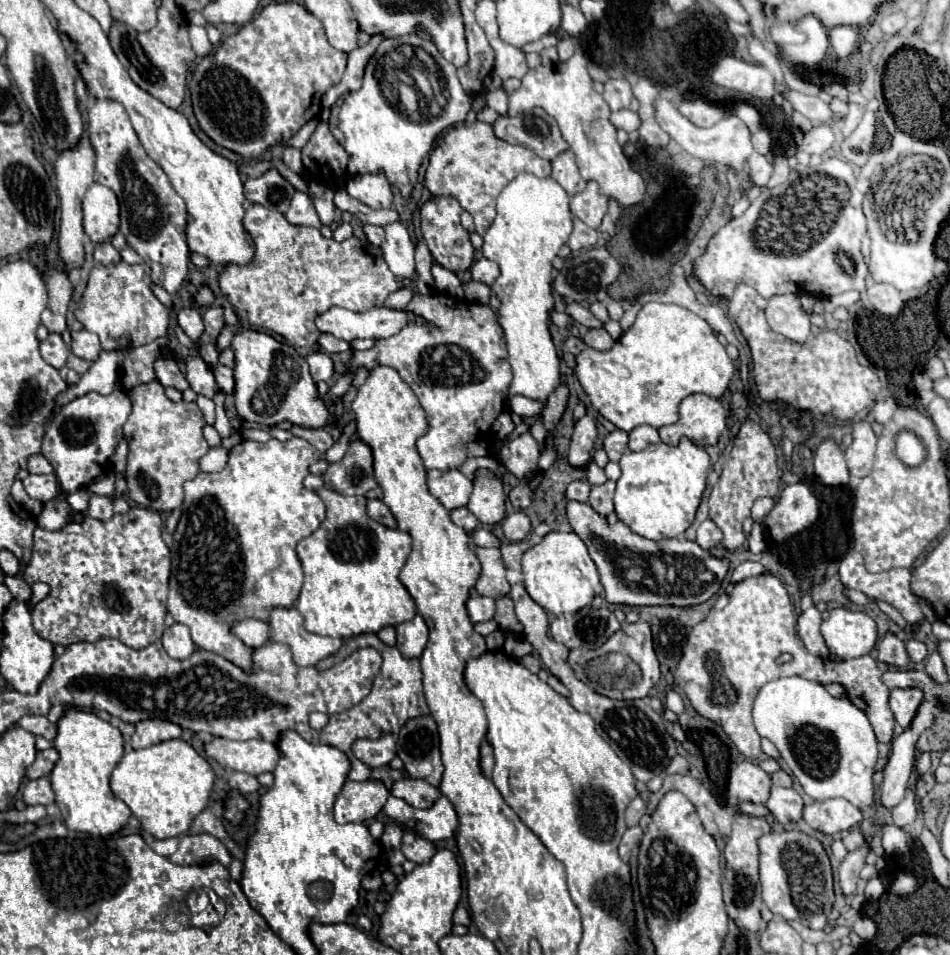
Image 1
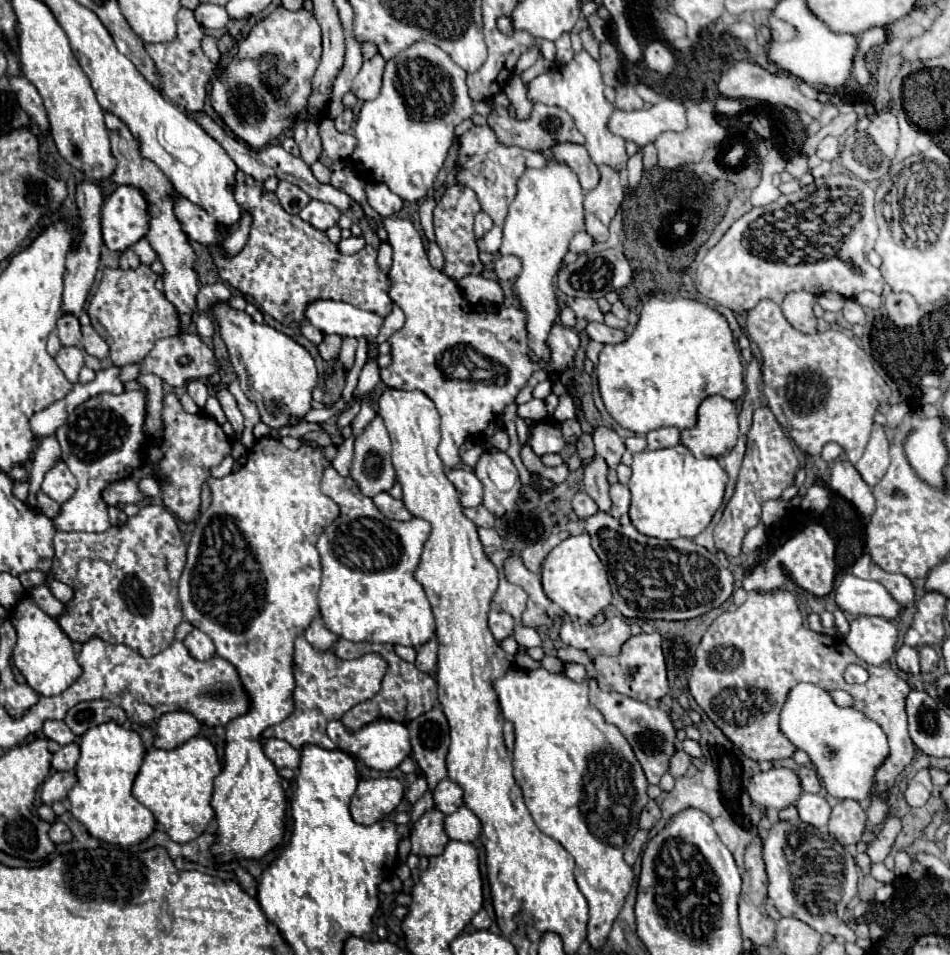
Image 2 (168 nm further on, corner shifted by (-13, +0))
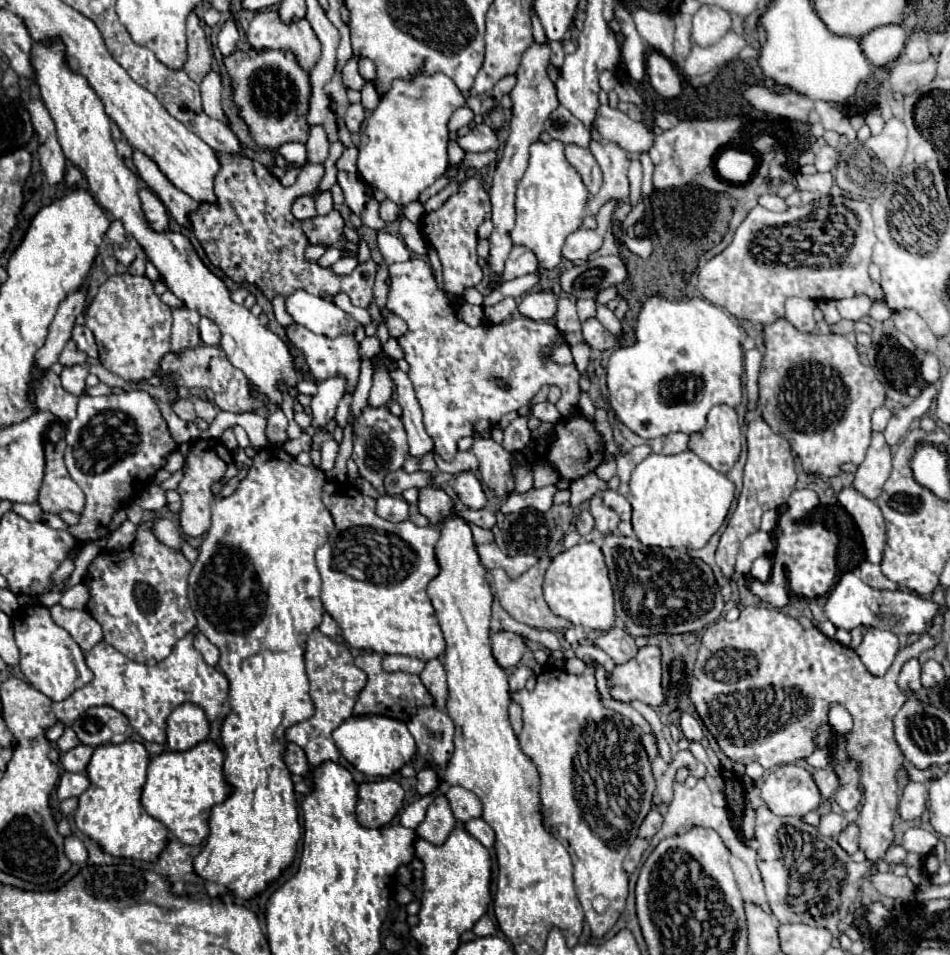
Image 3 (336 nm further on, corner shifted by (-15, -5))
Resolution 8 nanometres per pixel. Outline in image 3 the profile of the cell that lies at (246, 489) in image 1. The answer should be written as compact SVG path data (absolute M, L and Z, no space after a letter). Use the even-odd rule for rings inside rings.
M261 448L237 490L211 504L211 528L199 546L199 558L189 574L189 602L197 618L197 628L219 648L219 668L231 684L231 714L221 728L225 748L223 776L231 786L231 794L211 810L211 832L201 854L195 858L195 872L209 882L227 886L239 898L253 898L263 892L291 864L301 838L293 780L281 758L285 750L281 742L289 726L311 718L315 710L309 698L303 650L307 636L319 626L323 616L315 550L327 542L333 530L331 512L321 500L325 480L325 474L317 466L299 464L283 448Z

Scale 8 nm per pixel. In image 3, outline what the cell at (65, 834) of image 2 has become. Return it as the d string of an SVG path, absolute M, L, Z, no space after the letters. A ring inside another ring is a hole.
M65 836L65 844L63 844L63 850L67 854L67 858L71 862L85 862L87 860L87 850L83 846L83 842L77 838L77 836Z

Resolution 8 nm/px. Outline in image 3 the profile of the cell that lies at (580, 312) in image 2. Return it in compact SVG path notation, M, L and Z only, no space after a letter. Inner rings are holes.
M577 300L579 320L585 322L587 318L593 318L593 316L595 316L595 308L597 308L597 304L595 304L593 300Z

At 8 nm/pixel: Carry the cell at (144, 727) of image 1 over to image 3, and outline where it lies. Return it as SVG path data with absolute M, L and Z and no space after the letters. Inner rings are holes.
M181 704L167 718L167 748L169 750L189 750L203 742L209 734L209 722L205 712L195 704Z

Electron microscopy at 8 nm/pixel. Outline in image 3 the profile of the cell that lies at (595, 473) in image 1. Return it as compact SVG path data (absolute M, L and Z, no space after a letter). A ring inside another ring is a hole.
M589 472L589 474L585 474L585 476L581 476L581 478L571 482L571 486L569 486L569 490L571 490L571 502L569 504L577 506L577 504L589 500L595 492L601 494L607 488L609 488L609 484L605 480L601 480L595 472Z

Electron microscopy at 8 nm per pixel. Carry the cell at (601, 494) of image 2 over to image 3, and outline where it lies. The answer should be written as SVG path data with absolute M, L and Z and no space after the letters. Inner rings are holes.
M595 494L595 496L591 498L589 512L593 514L593 518L595 518L595 528L597 528L601 534L617 532L619 516L615 514L615 510L611 510L609 506L605 506L605 504L603 504L603 500L601 500L601 496L599 496L599 494Z

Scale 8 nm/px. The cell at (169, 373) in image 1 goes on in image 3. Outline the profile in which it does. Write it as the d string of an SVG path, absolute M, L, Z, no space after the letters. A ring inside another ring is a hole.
M195 398L195 412L199 418L203 418L205 422L213 422L213 418L217 416L217 408L213 402L209 400L203 400L203 398Z

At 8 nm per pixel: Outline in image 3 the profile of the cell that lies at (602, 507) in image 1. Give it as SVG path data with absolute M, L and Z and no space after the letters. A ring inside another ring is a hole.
M615 490L603 492L603 502L605 502L607 506L611 506L611 508L619 514L621 520L631 520L631 504L629 504L629 500L627 500L625 496L621 496L619 492L615 492Z

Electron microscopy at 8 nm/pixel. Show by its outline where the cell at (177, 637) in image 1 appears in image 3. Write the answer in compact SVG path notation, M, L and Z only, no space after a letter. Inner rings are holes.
M197 632L195 634L195 648L203 654L203 658L205 658L205 662L207 664L211 664L211 666L215 666L217 662L219 662L219 650L217 650L217 646L215 644L211 644L201 632Z

